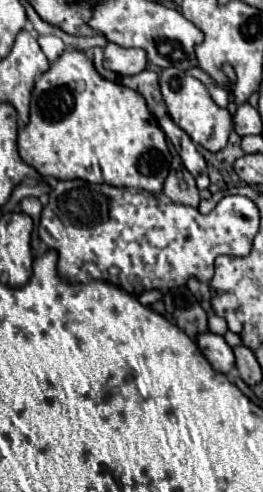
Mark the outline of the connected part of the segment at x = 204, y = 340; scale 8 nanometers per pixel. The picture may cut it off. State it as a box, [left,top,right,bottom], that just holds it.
[197,333,235,375]

